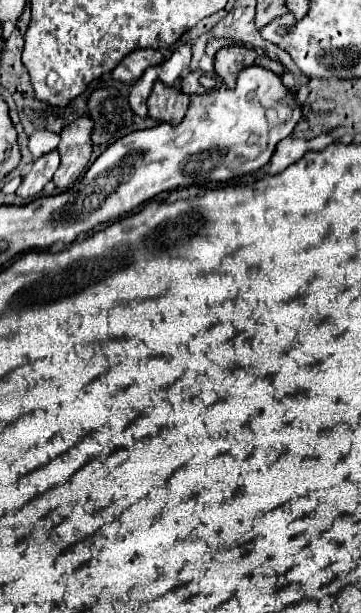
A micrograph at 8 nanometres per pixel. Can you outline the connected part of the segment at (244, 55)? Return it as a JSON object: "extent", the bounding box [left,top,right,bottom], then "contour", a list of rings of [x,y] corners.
{"extent":[214,45,284,89],"contour":[[[244,45],[224,47],[224,49],[220,49],[216,53],[216,59],[214,59],[214,71],[222,77],[222,81],[226,83],[228,89],[234,89],[240,71],[246,69],[246,67],[252,67],[252,65],[272,67],[272,71],[276,75],[282,75],[284,73],[284,67],[282,67],[280,61],[268,59],[266,55],[258,55],[254,49],[246,49]]]}

